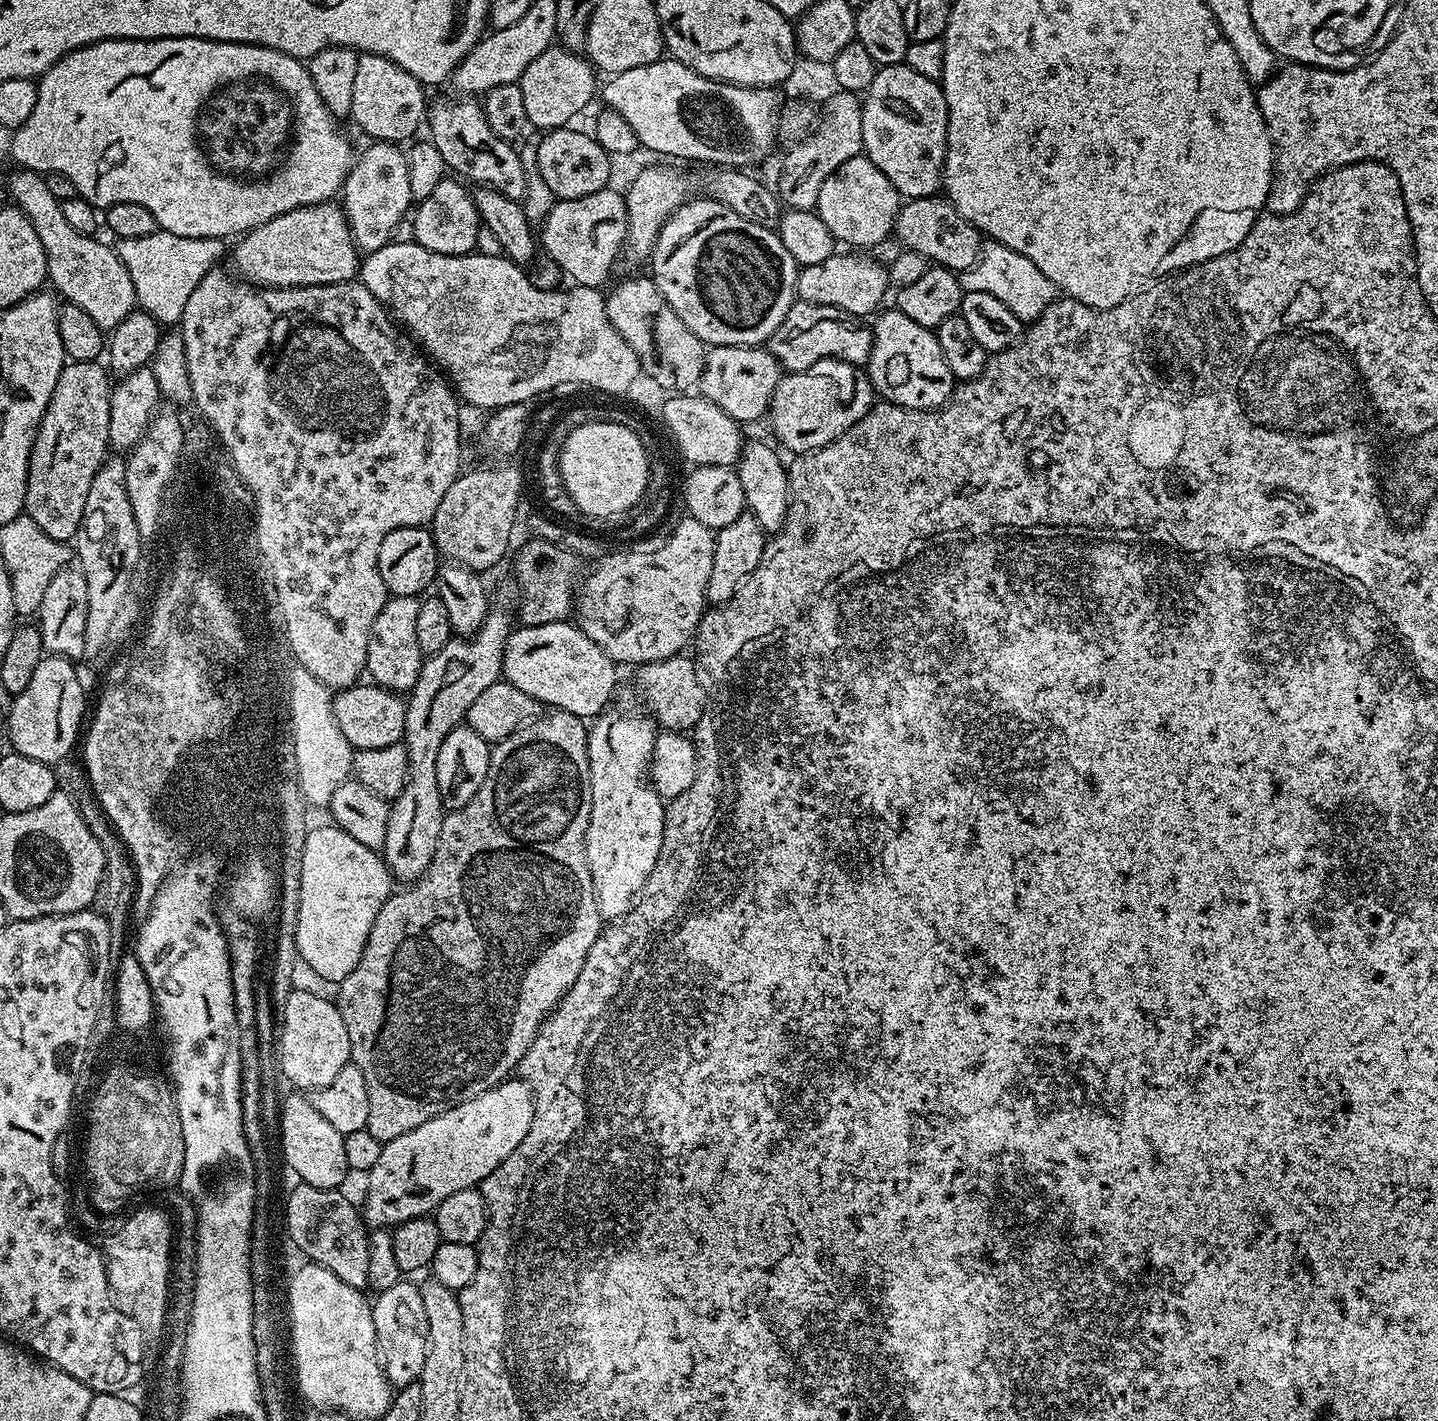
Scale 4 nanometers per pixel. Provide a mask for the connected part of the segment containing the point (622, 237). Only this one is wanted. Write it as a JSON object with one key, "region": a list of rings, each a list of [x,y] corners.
{"region":[[[609,186],[598,190],[594,194],[586,194],[586,198],[574,198],[573,200],[557,200],[556,205],[550,210],[550,214],[544,219],[538,228],[538,240],[542,245],[549,261],[559,266],[561,273],[568,276],[573,285],[592,287],[599,289],[608,280],[608,271],[616,264],[620,256],[620,248],[625,247],[628,238],[628,211],[624,201],[623,191],[615,192],[615,187]]]}

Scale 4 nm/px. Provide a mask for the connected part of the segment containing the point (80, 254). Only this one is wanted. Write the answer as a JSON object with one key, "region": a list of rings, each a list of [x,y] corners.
{"region":[[[28,168],[16,170],[8,180],[8,192],[12,195],[11,203],[30,218],[38,240],[42,242],[48,267],[47,283],[53,284],[51,287],[61,297],[64,295],[67,303],[86,310],[101,330],[116,328],[138,304],[134,284],[117,249],[112,244],[103,244],[96,236],[78,234],[78,230],[66,222],[60,200],[50,194],[50,186],[41,173],[31,172]]]}

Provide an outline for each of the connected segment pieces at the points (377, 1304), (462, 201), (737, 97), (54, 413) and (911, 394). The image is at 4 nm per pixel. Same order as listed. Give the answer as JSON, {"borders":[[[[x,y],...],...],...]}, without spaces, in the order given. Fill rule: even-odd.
{"borders":[[[[402,1278],[394,1286],[390,1286],[390,1290],[379,1293],[375,1299],[371,1301],[372,1305],[372,1317],[374,1318],[374,1328],[376,1330],[376,1341],[380,1346],[380,1358],[384,1365],[384,1373],[388,1375],[388,1383],[395,1386],[397,1389],[402,1389],[408,1384],[414,1384],[419,1381],[420,1375],[422,1374],[422,1366],[426,1366],[426,1354],[428,1353],[428,1319],[426,1318],[426,1309],[422,1306],[422,1294],[420,1293],[419,1287],[414,1283],[411,1284],[411,1279]]],[[[446,178],[442,182],[438,182],[438,186],[434,186],[434,191],[415,205],[412,220],[412,232],[415,242],[422,245],[428,251],[434,254],[442,255],[466,255],[471,253],[476,247],[476,239],[478,238],[478,230],[482,226],[480,211],[476,208],[476,198],[471,191],[467,192],[463,188],[465,185],[456,178]]],[[[661,58],[650,62],[650,66],[637,66],[635,70],[622,70],[615,73],[609,80],[612,81],[605,88],[603,85],[602,88],[602,96],[604,92],[603,103],[607,107],[618,110],[618,114],[622,114],[622,118],[626,118],[626,122],[630,122],[634,134],[638,134],[641,149],[647,150],[649,148],[650,151],[657,152],[660,156],[673,156],[676,160],[701,160],[704,164],[718,164],[717,166],[723,166],[725,169],[748,170],[752,168],[751,164],[762,163],[775,150],[776,136],[781,135],[782,103],[780,104],[779,91],[776,88],[747,88],[737,84],[727,84],[721,80],[711,80],[694,70],[690,70],[690,66],[671,58]]],[[[73,360],[65,363],[62,374],[58,374],[58,386],[54,386],[54,394],[46,406],[46,414],[32,443],[24,512],[34,518],[38,527],[55,540],[71,541],[80,531],[82,514],[86,510],[86,498],[90,495],[94,474],[98,474],[104,464],[104,451],[109,451],[110,448],[108,431],[112,388],[110,383],[108,384],[108,376],[110,377],[109,369],[96,360]]],[[[889,308],[889,312],[881,311],[875,317],[876,324],[871,325],[872,349],[868,355],[866,371],[875,395],[881,401],[903,408],[943,408],[952,397],[954,381],[950,366],[946,366],[946,358],[942,358],[942,346],[938,346],[935,331],[918,326],[914,318],[906,318],[906,314],[902,314],[899,308]]]]}

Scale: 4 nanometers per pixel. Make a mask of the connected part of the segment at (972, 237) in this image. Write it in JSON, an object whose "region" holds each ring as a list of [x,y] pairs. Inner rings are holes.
{"region":[[[943,195],[927,196],[917,200],[905,199],[900,205],[894,229],[895,239],[904,249],[909,248],[928,257],[933,265],[949,268],[954,273],[962,273],[972,268],[980,258],[982,251],[982,233]]]}

